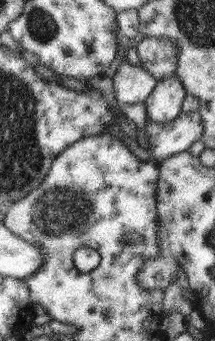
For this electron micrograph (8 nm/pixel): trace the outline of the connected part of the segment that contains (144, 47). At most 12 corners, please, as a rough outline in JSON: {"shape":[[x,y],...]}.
{"shape":[[139,38],[135,61],[157,81],[176,73],[177,45]]}

